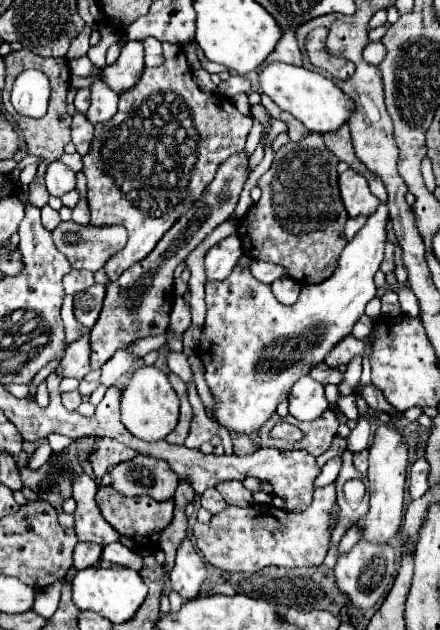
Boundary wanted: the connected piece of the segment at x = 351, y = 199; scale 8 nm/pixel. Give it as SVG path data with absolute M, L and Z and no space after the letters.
M347 170L339 174L339 190L341 190L341 200L345 204L345 210L351 218L359 214L369 216L379 206L379 200L371 194L367 180L355 170Z

